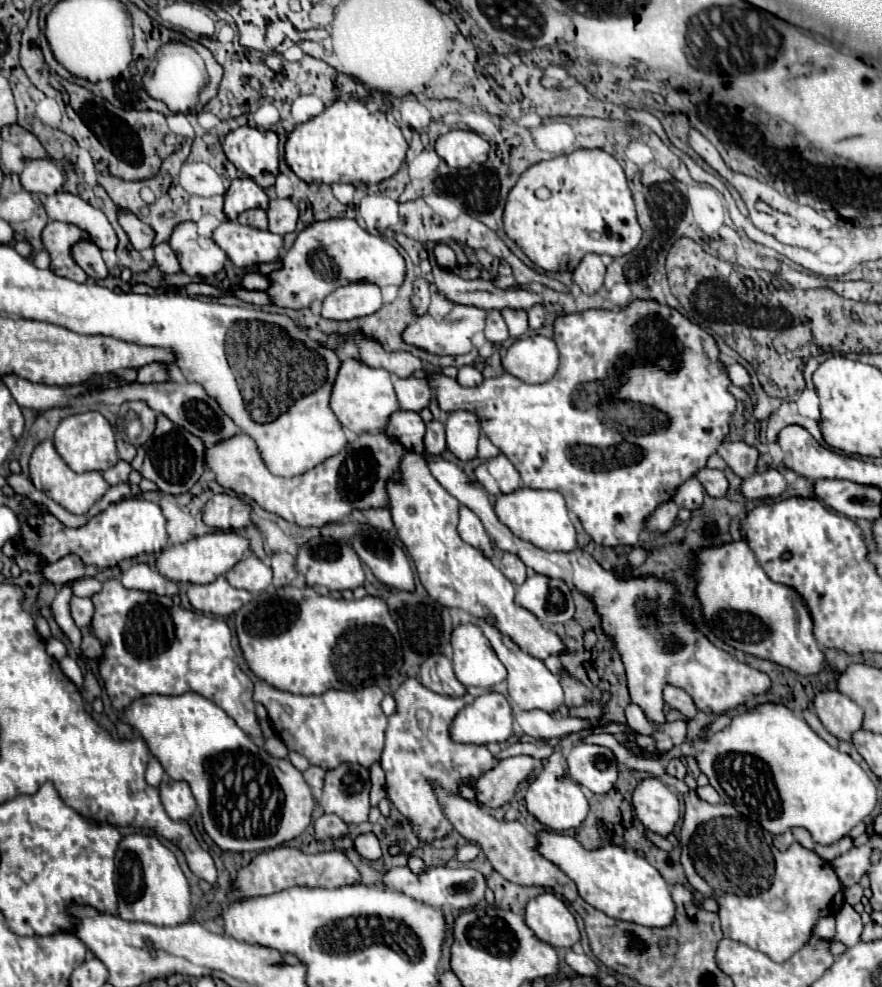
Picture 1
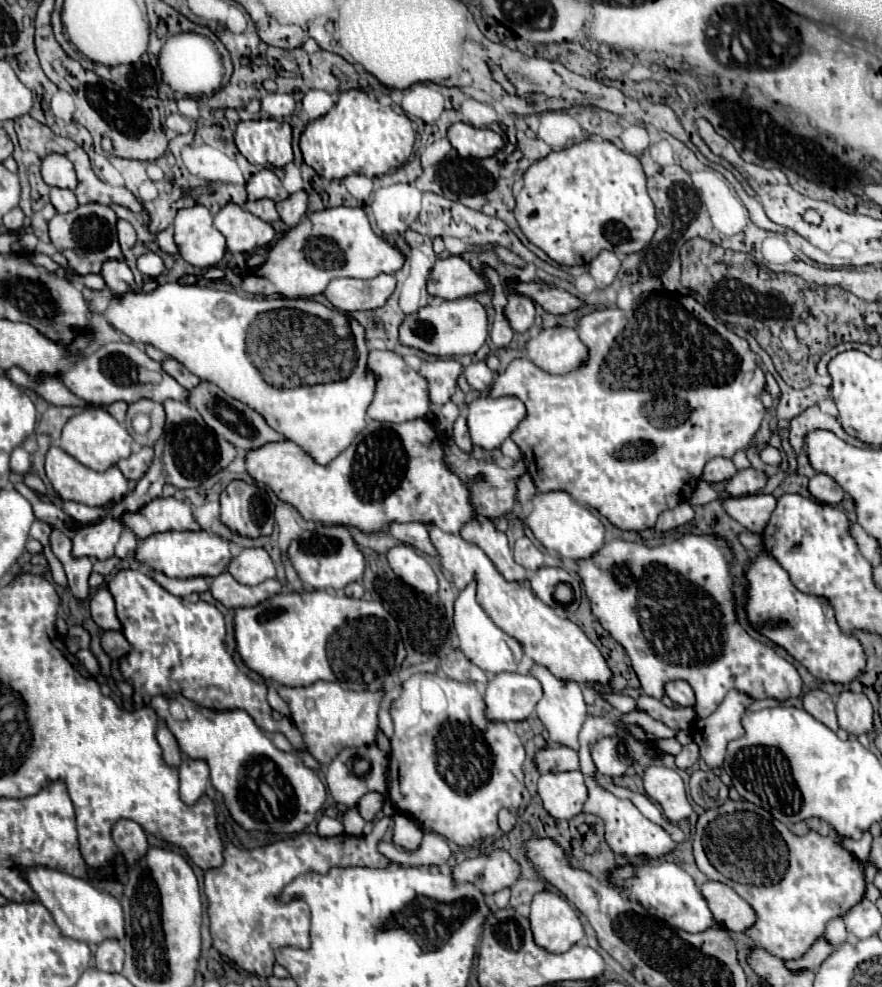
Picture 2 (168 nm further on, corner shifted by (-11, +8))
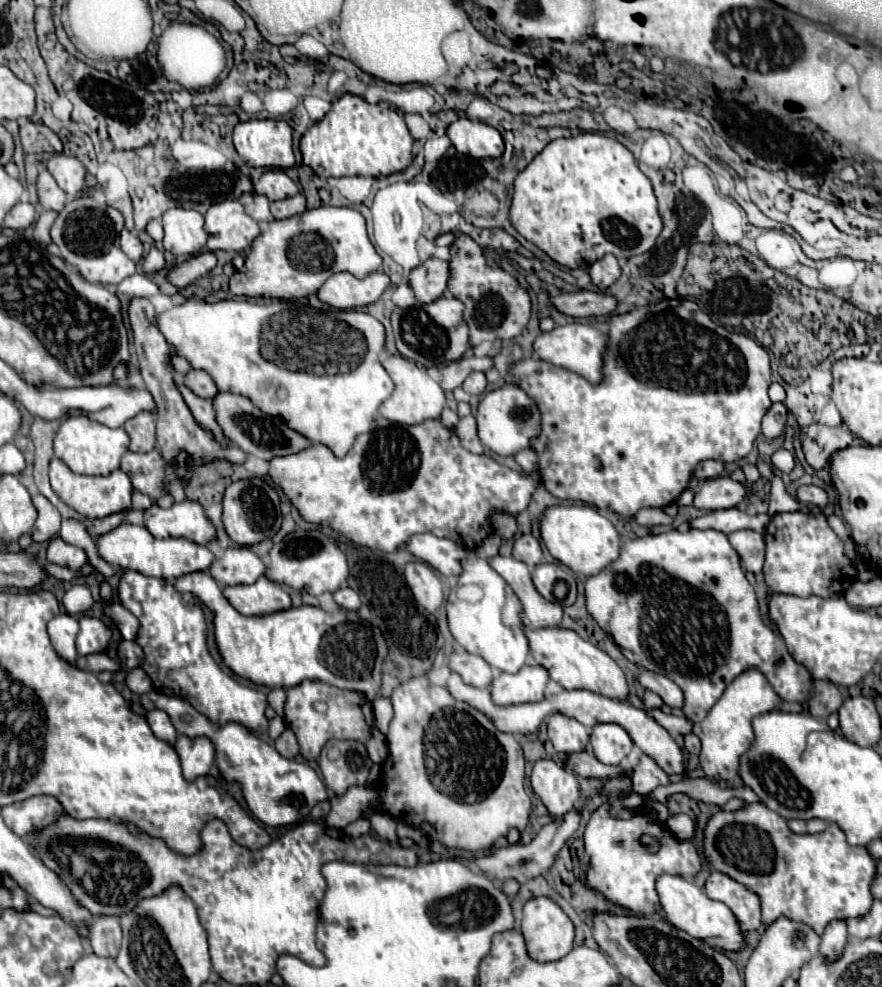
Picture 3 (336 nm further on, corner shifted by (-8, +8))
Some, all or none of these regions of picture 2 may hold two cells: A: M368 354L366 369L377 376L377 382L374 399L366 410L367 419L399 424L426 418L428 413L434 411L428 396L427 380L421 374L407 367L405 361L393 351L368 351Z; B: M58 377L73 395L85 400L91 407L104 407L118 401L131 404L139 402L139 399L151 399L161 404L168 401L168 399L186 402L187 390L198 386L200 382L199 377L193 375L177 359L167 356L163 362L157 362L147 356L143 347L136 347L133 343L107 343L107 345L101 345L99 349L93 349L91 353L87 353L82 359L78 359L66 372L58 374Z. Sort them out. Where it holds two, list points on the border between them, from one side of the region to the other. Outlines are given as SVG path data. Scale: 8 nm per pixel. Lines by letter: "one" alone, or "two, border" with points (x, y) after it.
A: one
B: two, border (161, 362), (160, 366), (186, 390)

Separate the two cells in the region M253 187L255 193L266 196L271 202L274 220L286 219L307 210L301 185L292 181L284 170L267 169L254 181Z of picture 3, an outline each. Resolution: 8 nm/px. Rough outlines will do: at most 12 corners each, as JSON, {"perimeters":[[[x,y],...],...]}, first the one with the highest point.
{"perimeters":[[[267,169],[254,181],[255,193],[270,202],[303,191],[284,170]],[[293,197],[271,202],[274,220],[304,213],[306,198]]]}

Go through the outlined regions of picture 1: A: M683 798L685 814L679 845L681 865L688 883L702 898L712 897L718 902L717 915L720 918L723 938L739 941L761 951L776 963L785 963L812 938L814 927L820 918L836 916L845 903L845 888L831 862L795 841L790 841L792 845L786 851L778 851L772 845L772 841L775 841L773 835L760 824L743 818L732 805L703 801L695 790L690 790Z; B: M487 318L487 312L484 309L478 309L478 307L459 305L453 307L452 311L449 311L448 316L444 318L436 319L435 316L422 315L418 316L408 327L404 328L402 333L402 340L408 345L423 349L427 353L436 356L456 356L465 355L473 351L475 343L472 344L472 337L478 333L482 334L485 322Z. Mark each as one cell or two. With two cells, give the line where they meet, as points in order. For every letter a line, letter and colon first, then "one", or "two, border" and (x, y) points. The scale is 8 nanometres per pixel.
A: one
B: one

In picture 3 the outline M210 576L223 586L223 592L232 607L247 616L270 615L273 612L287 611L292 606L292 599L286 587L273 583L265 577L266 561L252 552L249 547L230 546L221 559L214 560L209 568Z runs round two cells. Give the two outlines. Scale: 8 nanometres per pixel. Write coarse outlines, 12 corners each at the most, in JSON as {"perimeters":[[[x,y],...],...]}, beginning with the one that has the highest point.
{"perimeters":[[[234,545],[209,572],[221,586],[251,585],[266,561]],[[265,575],[251,585],[223,586],[242,615],[293,607],[286,587]]]}

